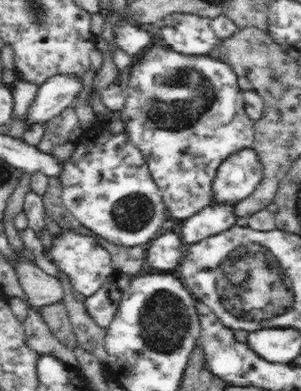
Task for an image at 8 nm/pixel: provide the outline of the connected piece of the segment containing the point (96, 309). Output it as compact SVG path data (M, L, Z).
M115 272L97 293L85 297L85 308L99 327L109 327L132 278L125 273Z

